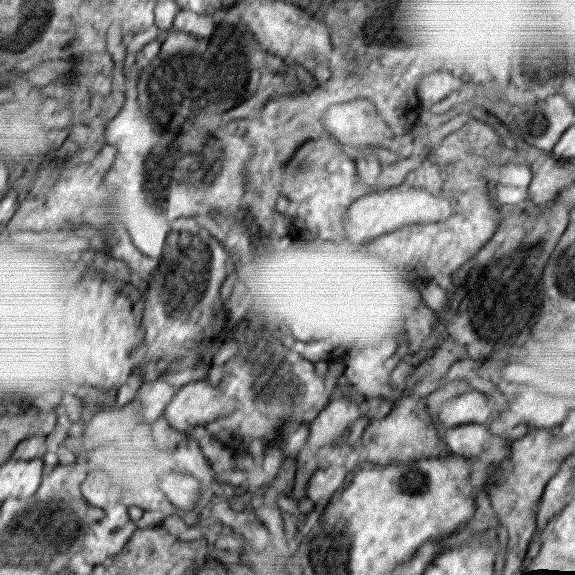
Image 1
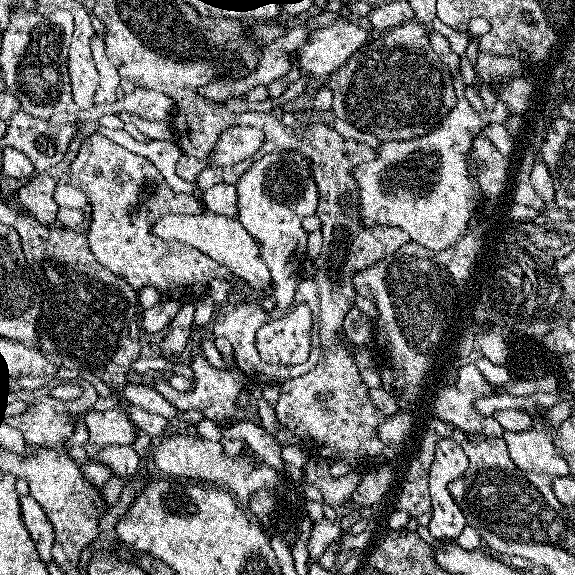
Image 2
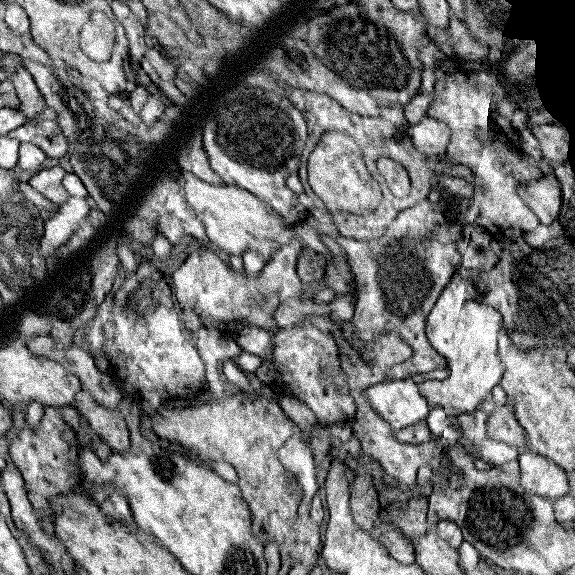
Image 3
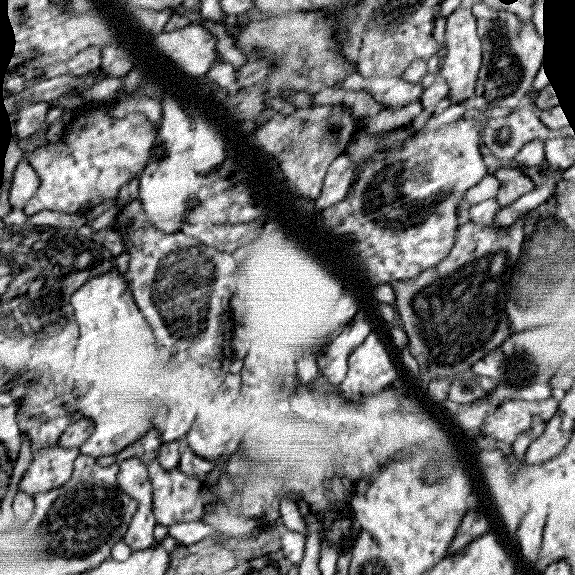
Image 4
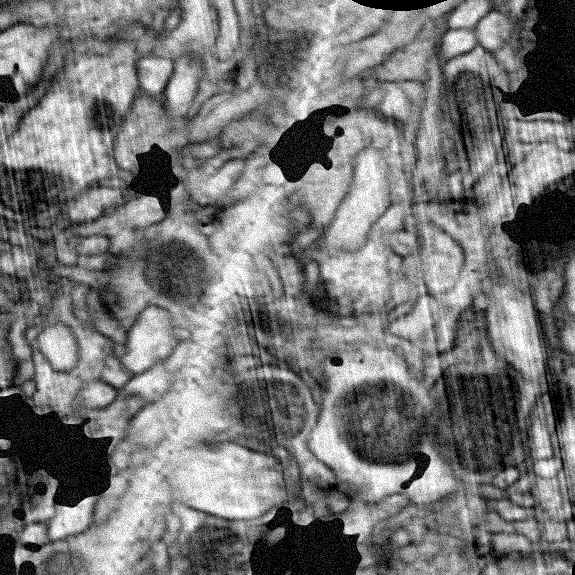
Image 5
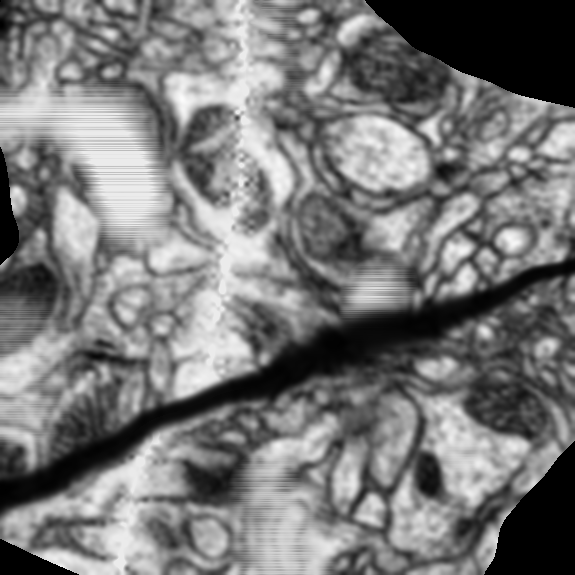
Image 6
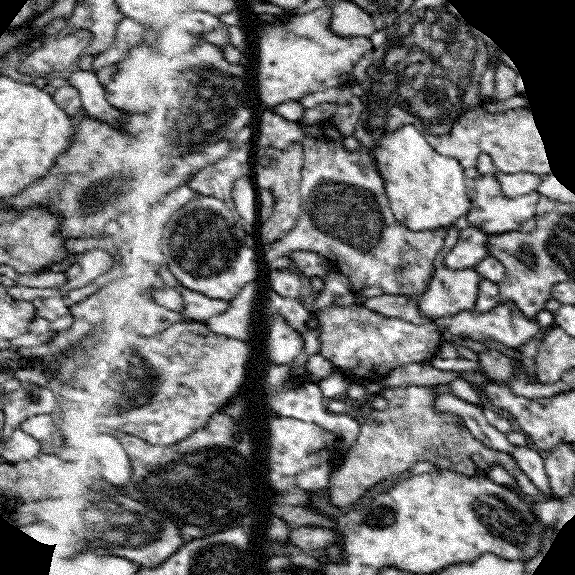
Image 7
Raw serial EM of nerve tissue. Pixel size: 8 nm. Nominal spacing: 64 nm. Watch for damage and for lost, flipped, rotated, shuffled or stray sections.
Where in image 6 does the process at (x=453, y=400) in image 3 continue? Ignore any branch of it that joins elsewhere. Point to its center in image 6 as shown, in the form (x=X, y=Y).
(x=382, y=154)

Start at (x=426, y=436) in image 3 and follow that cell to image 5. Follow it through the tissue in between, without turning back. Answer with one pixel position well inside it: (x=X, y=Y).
(x=113, y=373)

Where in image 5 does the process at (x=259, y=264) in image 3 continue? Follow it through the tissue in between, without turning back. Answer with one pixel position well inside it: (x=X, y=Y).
(x=372, y=275)

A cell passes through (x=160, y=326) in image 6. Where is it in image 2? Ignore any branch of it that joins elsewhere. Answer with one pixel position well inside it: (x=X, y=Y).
(x=221, y=200)

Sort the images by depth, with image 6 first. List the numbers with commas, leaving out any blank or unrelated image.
6, 5, 1, 2, 4, 7, 3

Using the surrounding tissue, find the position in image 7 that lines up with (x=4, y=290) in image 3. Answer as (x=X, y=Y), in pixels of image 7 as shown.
(x=132, y=551)

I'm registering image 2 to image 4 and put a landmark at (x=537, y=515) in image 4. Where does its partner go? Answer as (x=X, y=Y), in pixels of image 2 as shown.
(x=37, y=518)

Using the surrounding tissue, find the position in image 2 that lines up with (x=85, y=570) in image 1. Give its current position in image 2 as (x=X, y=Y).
(x=468, y=546)

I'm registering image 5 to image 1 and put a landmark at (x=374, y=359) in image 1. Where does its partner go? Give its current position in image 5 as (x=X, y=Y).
(x=219, y=178)

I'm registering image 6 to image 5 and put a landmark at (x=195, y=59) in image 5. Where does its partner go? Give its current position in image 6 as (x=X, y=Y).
(x=327, y=514)

